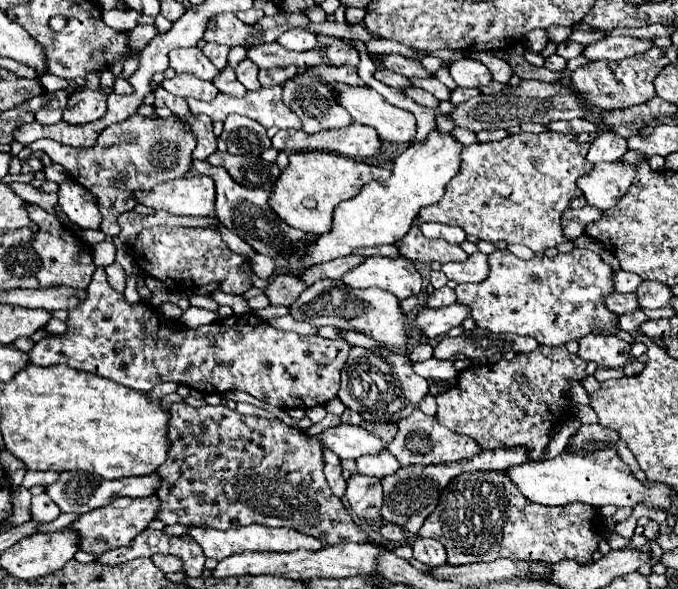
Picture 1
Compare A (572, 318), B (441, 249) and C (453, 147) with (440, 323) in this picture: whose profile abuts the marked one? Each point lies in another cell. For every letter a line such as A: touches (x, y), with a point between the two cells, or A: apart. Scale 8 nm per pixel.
A: touches (467, 305)
B: apart
C: apart

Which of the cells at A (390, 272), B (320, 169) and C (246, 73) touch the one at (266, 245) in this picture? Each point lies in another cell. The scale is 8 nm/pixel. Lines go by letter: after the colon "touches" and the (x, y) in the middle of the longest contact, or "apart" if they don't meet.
A: apart
B: touches (284, 221)
C: apart

